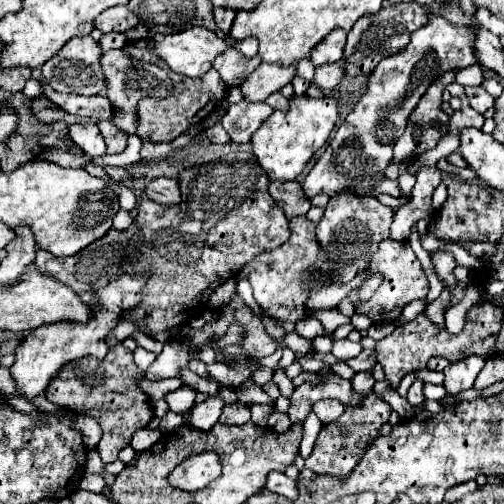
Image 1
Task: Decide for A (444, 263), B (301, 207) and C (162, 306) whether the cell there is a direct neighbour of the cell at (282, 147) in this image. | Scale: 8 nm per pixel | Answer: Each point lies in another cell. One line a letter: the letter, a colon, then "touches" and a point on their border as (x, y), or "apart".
A: apart
B: touches (282, 180)
C: touches (259, 163)

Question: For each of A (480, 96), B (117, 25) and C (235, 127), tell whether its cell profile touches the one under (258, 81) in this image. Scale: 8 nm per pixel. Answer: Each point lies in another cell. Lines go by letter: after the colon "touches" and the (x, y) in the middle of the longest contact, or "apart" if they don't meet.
A: apart
B: apart
C: touches (251, 101)

